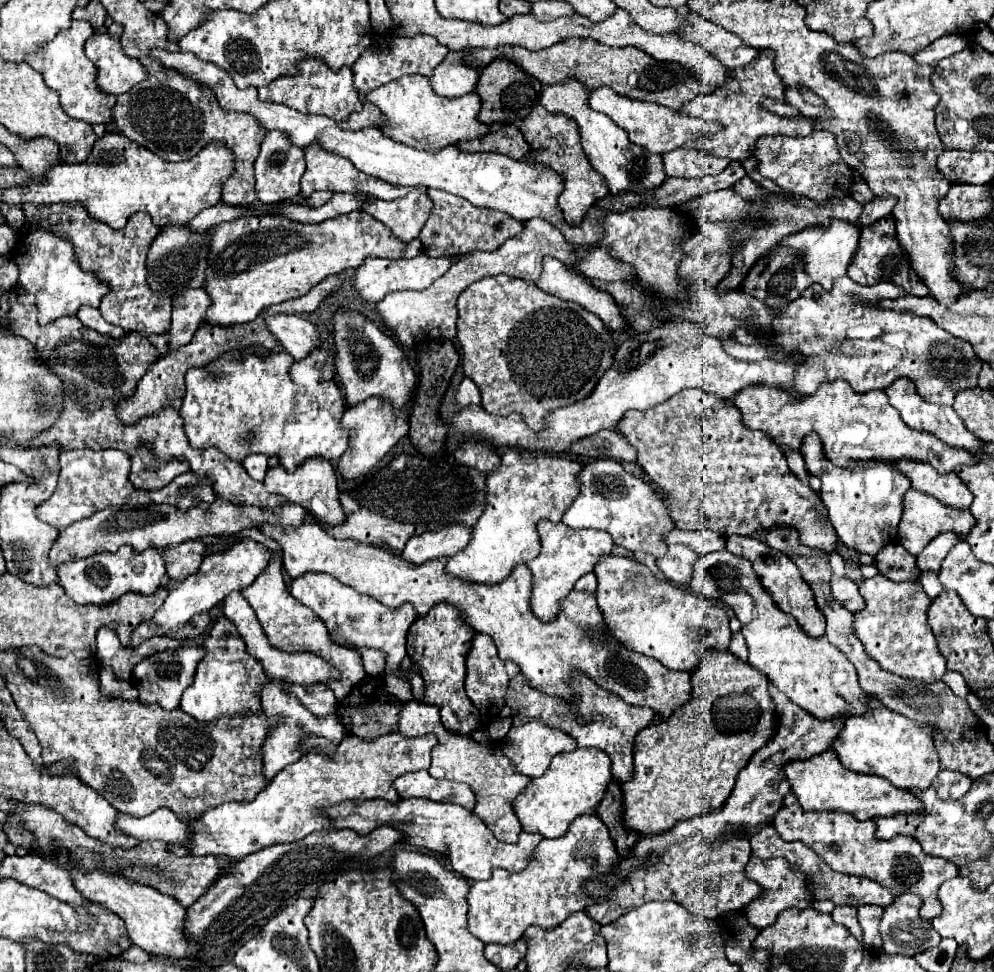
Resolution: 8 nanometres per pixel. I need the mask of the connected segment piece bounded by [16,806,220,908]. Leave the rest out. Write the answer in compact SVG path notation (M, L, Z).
M22 806L22 810L16 814L24 820L24 826L30 832L34 832L34 838L40 844L40 854L50 852L50 844L60 844L60 848L68 850L70 858L78 862L80 870L92 872L96 868L102 868L106 872L124 874L126 878L130 878L134 882L148 884L148 886L160 890L162 894L176 898L184 908L190 908L218 878L220 868L218 868L216 856L182 856L182 858L178 858L172 852L168 852L166 844L160 840L144 840L140 846L136 846L132 850L110 848L108 844L86 836L78 826L66 824L66 820L62 820L60 814L56 814L48 808Z

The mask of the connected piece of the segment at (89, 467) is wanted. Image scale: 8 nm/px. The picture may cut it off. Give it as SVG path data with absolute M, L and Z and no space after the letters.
M64 450L60 454L60 478L58 478L58 486L52 494L52 498L44 504L40 504L36 508L38 514L42 514L40 518L54 526L56 530L64 530L68 528L72 522L78 522L82 518L92 516L92 512L104 510L104 508L112 508L112 506L148 506L148 504L158 504L158 502L168 502L174 506L180 506L180 510L188 510L192 506L184 504L190 500L190 486L194 484L194 504L198 506L200 502L208 502L212 504L218 494L214 492L214 482L208 478L198 478L194 476L194 482L190 482L190 474L186 474L186 480L180 480L180 486L184 484L186 488L178 488L176 486L166 486L158 492L148 492L148 490L138 490L132 486L132 482L128 480L130 474L130 458L126 452L120 450Z

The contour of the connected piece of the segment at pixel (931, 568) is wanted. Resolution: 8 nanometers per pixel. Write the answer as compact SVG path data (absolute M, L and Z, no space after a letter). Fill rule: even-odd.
M944 532L940 536L936 536L936 540L932 540L932 544L928 544L928 548L924 548L918 554L918 568L920 572L940 572L940 560L944 560L944 552L948 552L948 548L952 548L952 544L958 544L956 536L952 536L950 532Z

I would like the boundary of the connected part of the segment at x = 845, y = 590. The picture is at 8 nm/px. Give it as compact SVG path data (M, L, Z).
M832 576L832 596L836 596L836 600L840 600L850 612L860 612L866 604L864 598L858 592L858 584L852 582L848 576Z

